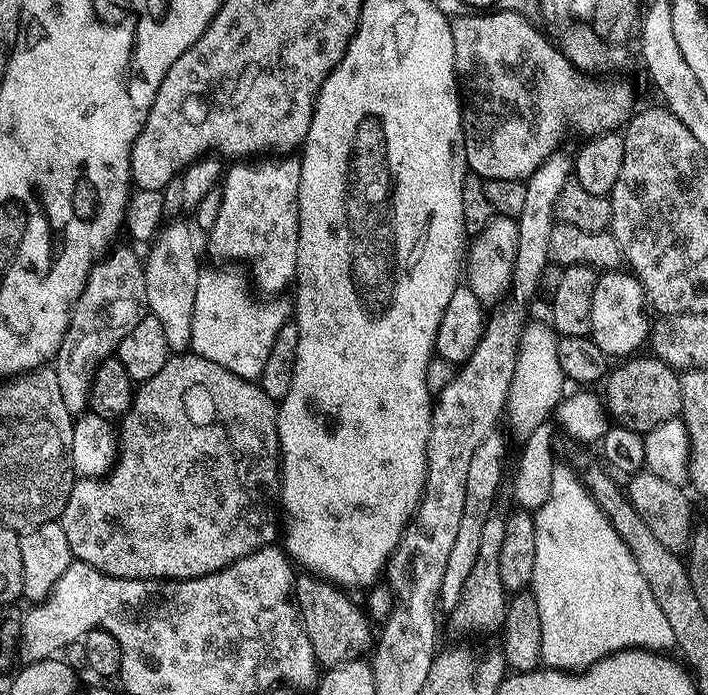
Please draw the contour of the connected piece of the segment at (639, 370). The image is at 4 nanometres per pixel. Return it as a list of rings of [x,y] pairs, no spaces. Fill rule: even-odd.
[[[644,354],[617,364],[620,365],[617,368],[615,365],[603,381],[602,400],[606,405],[607,415],[619,427],[643,434],[654,430],[654,426],[677,419],[681,415],[684,403],[677,369],[669,367],[655,357],[646,358]]]

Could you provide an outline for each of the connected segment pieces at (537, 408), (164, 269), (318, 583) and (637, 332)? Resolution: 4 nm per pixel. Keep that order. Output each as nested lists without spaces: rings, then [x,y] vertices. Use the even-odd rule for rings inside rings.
[[[531,331],[521,343],[519,358],[516,359],[505,411],[506,420],[509,420],[511,428],[520,435],[520,438],[528,437],[537,426],[549,421],[551,414],[564,398],[566,381],[558,363],[557,339],[553,331],[547,331],[534,333]]]
[[[173,219],[165,223],[151,241],[148,256],[144,260],[144,277],[146,278],[146,302],[148,312],[158,322],[162,322],[162,331],[166,334],[166,342],[173,353],[179,354],[190,345],[190,322],[194,322],[194,294],[198,294],[198,278],[202,271],[200,260],[196,257],[196,240],[192,232],[183,224],[183,219]]]
[[[304,572],[301,573],[293,583],[293,601],[300,615],[303,628],[306,630],[307,638],[310,639],[311,649],[314,650],[317,663],[324,668],[329,668],[347,660],[357,659],[367,645],[371,645],[370,638],[370,622],[367,615],[343,593],[341,587],[333,584],[331,581],[325,580],[314,574]]]
[[[613,270],[603,273],[594,286],[594,302],[590,302],[592,341],[610,358],[628,358],[639,353],[643,349],[640,347],[643,344],[645,347],[650,336],[649,309],[646,307],[644,288],[635,275],[625,272]]]

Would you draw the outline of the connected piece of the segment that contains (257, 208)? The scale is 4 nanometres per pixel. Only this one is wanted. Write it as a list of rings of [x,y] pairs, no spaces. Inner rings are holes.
[[[272,154],[267,158],[248,158],[233,164],[236,165],[233,168],[231,165],[222,177],[222,187],[219,189],[221,205],[206,236],[208,248],[220,260],[241,260],[248,264],[262,291],[280,292],[287,284],[289,287],[295,281],[298,266],[300,161],[292,154]]]

